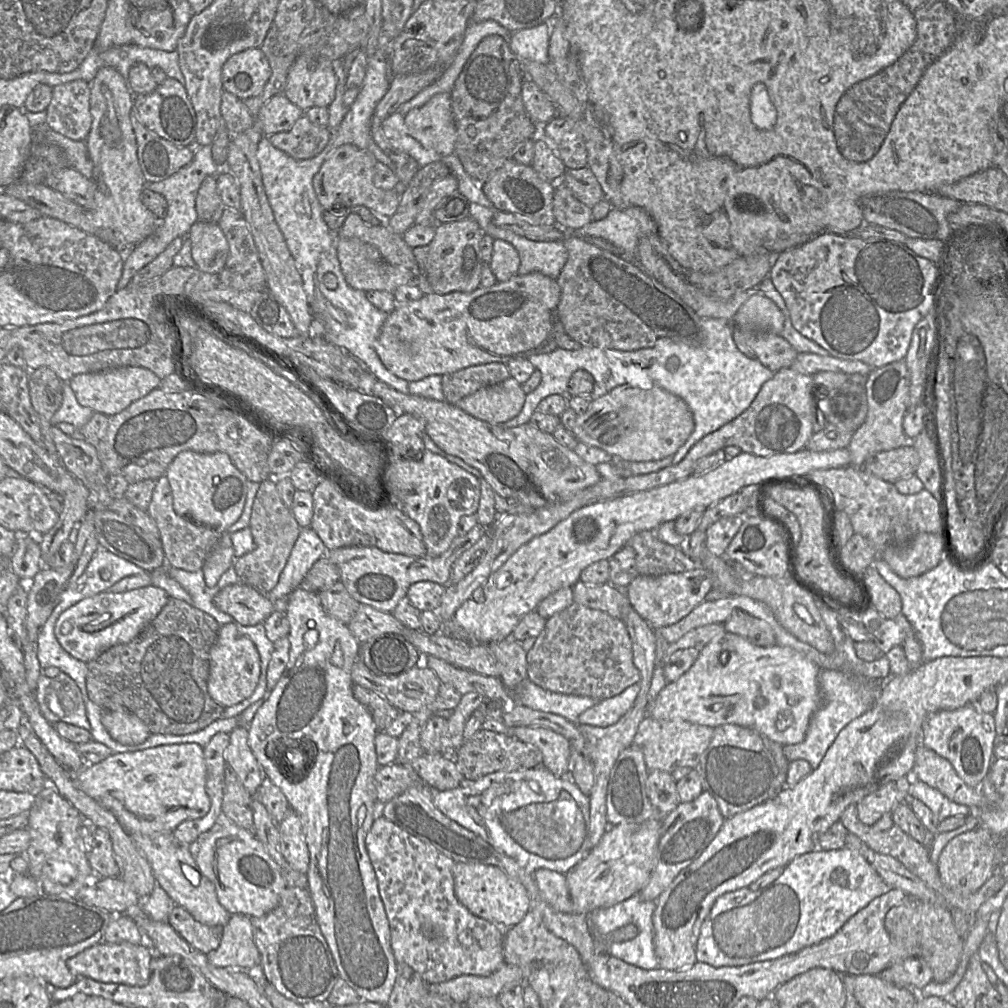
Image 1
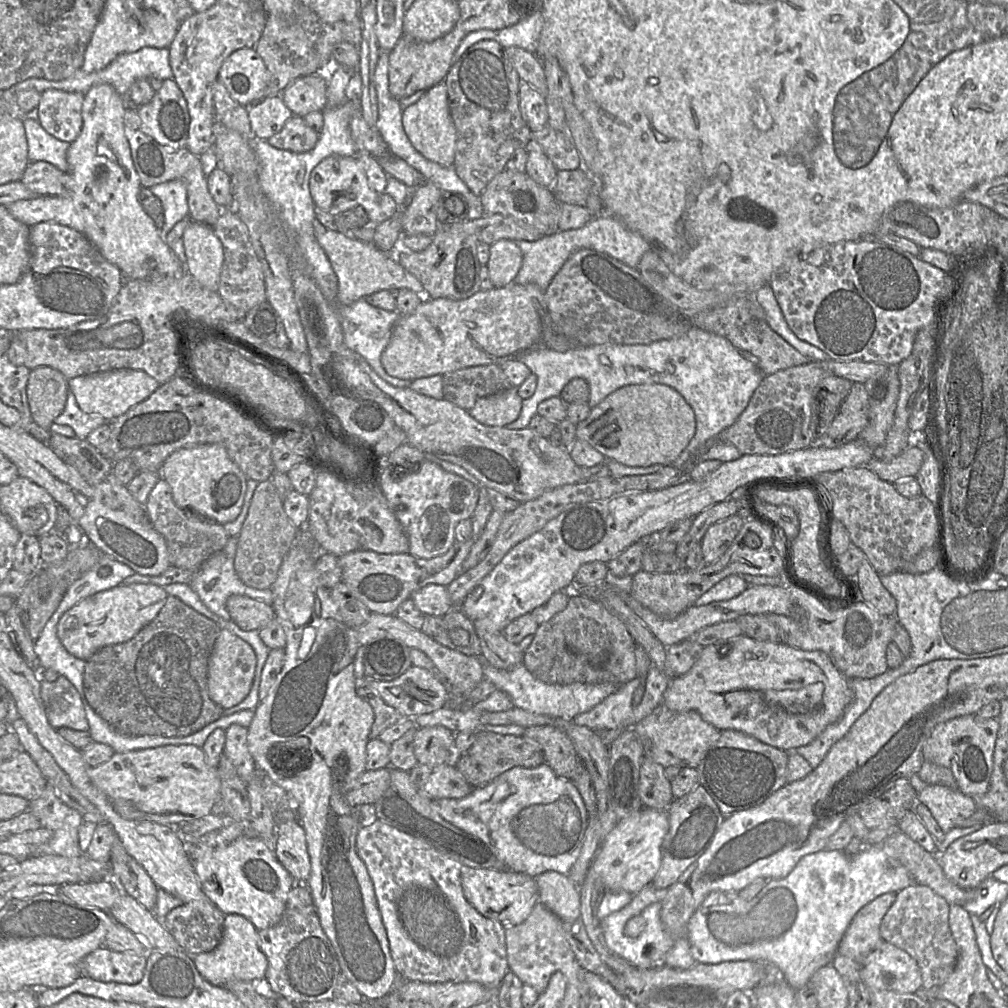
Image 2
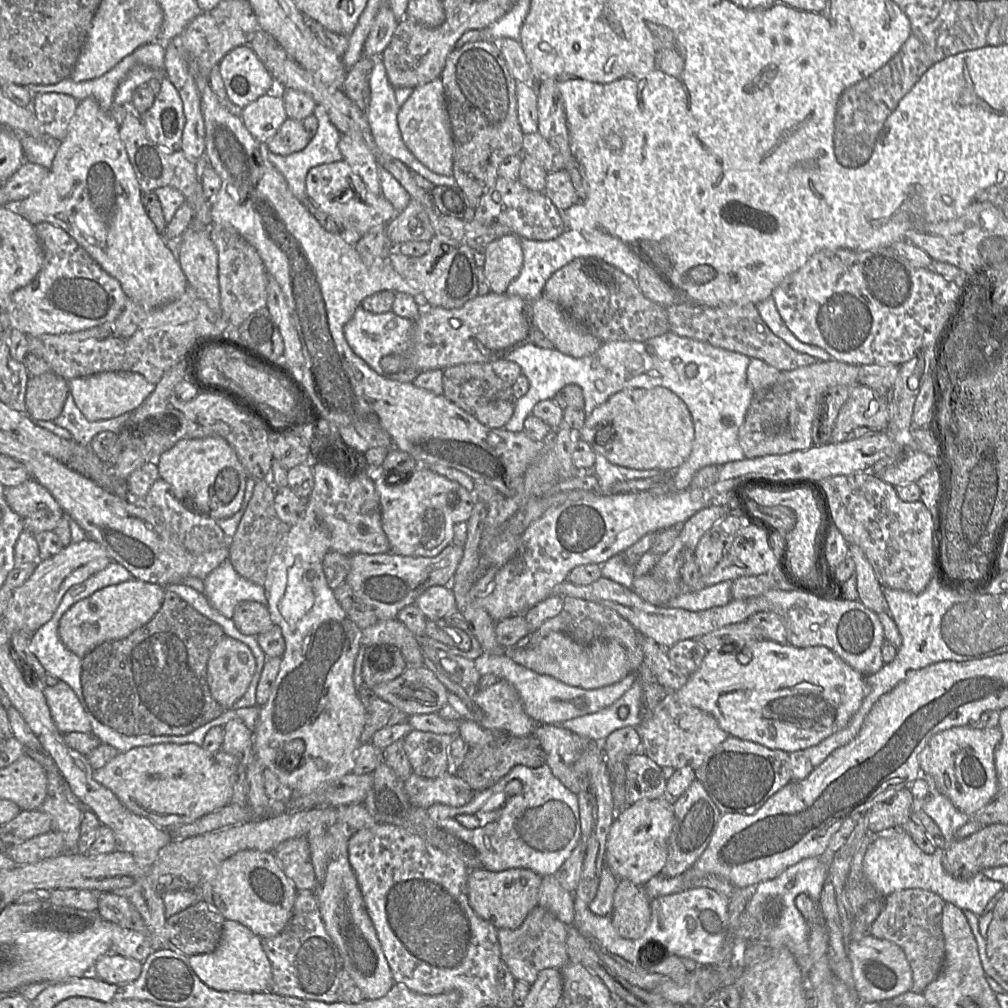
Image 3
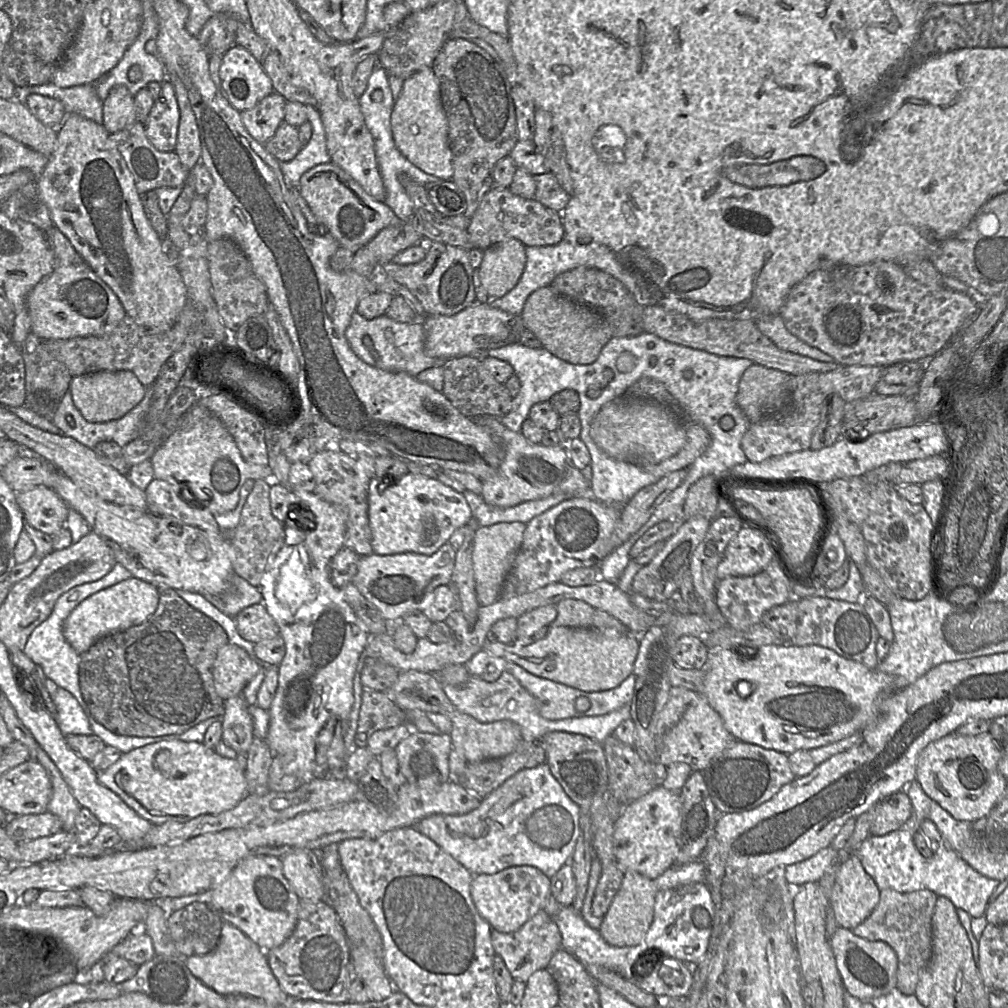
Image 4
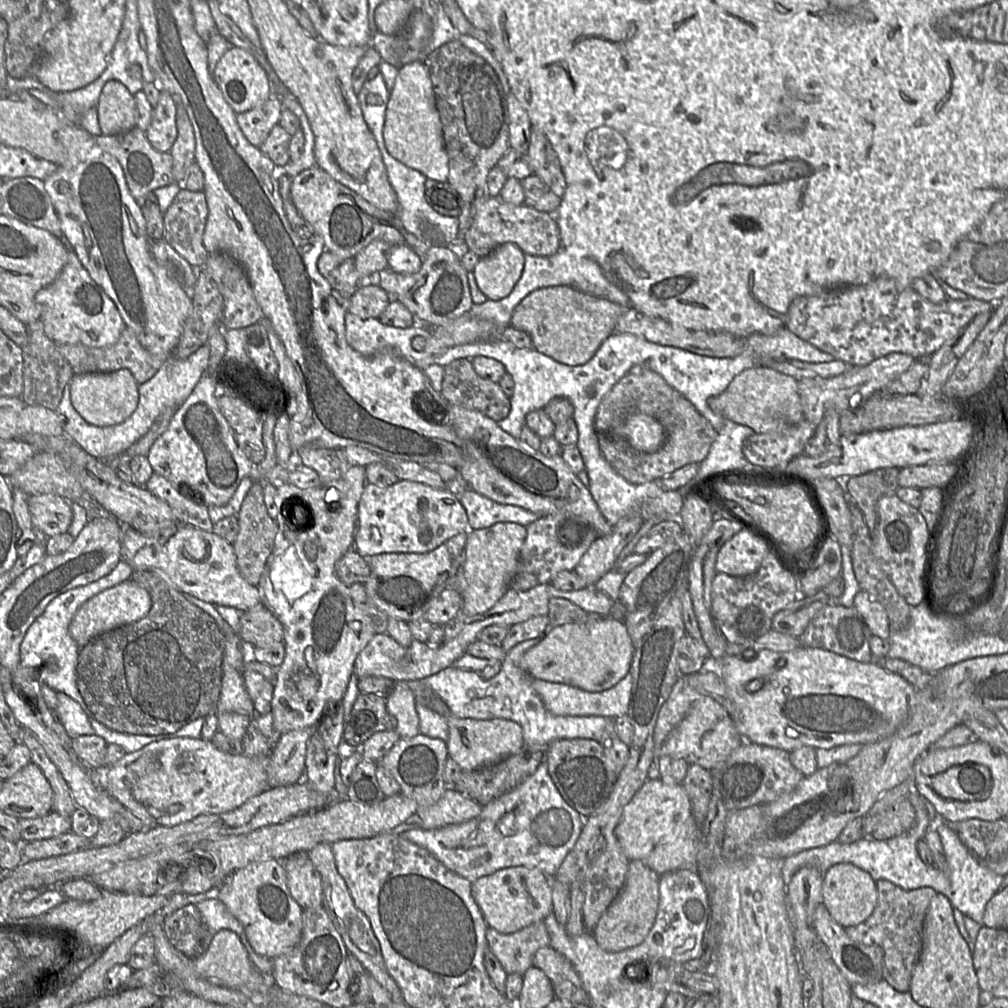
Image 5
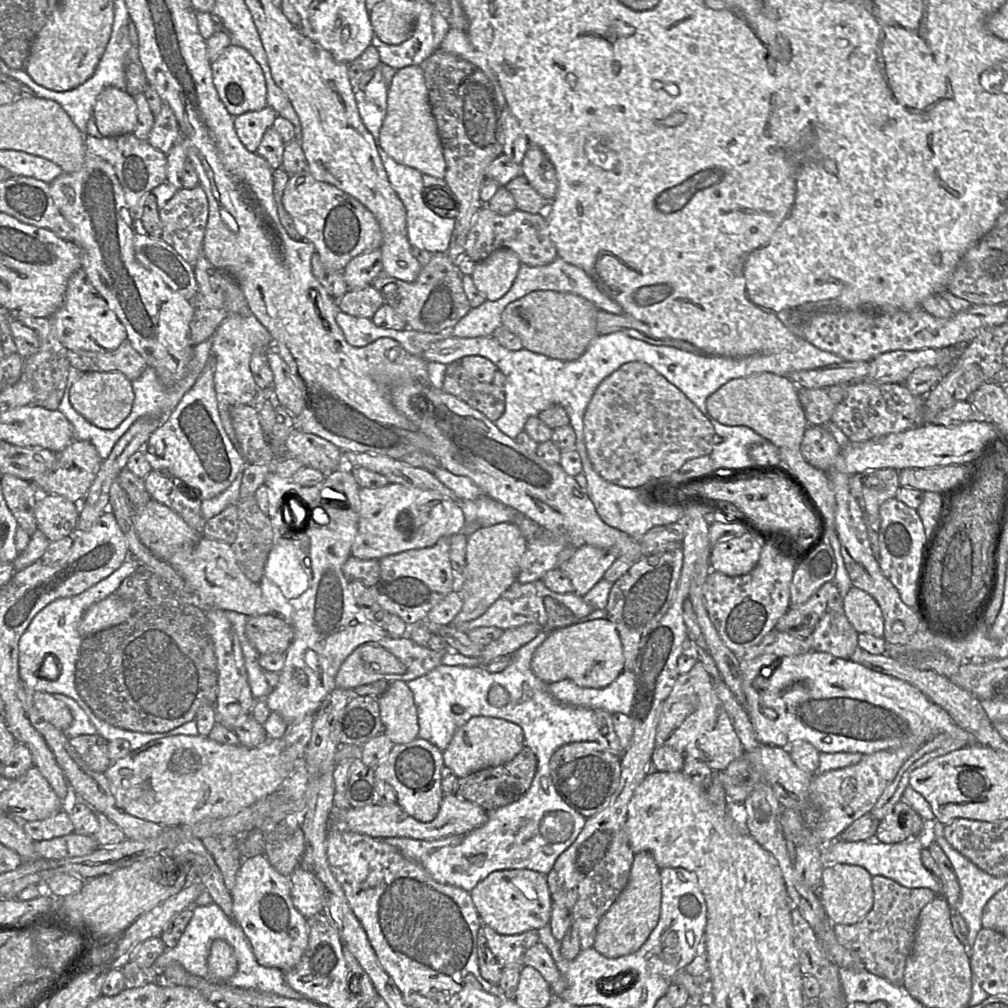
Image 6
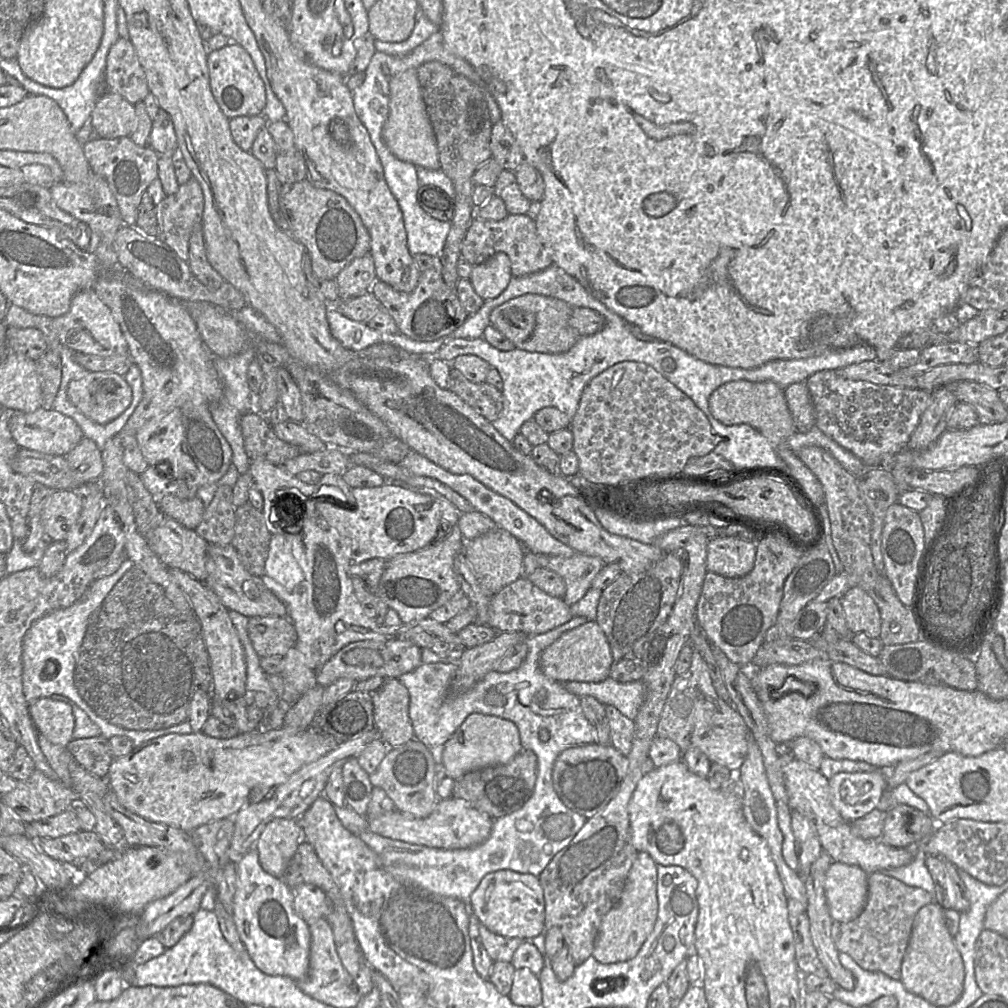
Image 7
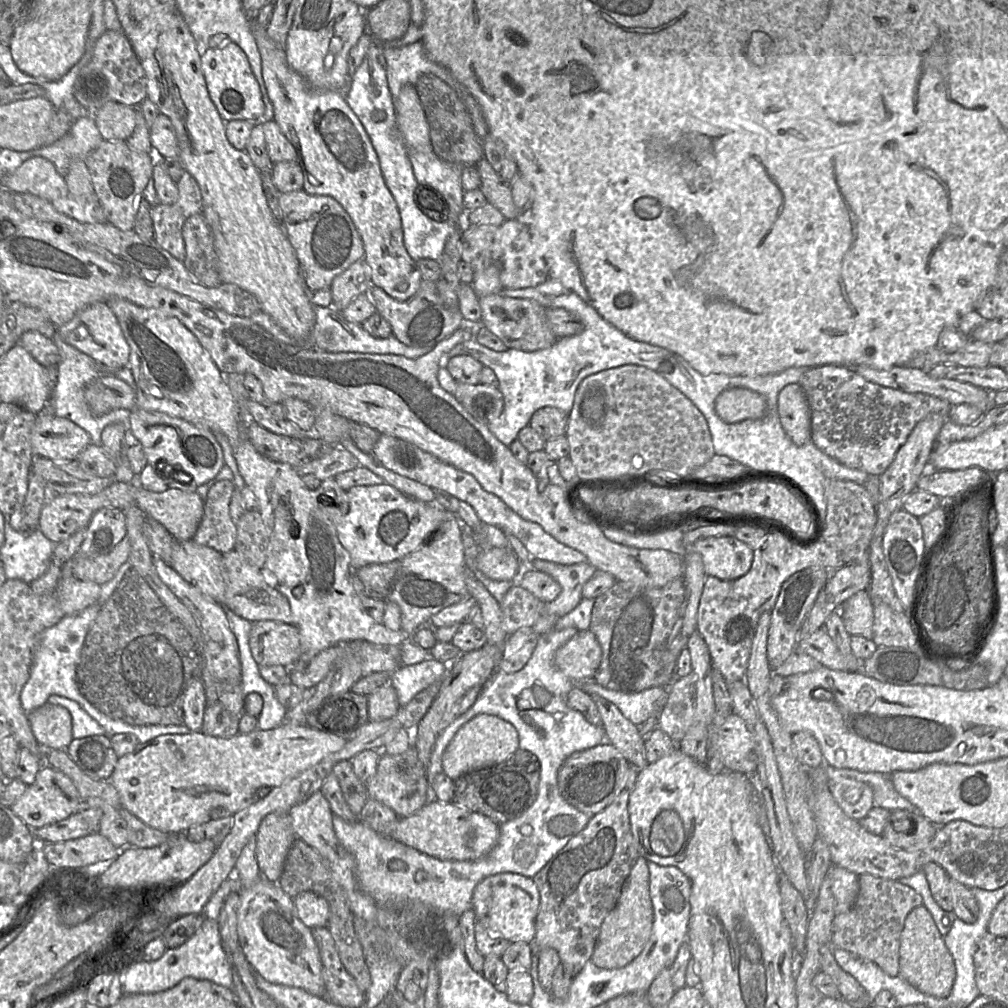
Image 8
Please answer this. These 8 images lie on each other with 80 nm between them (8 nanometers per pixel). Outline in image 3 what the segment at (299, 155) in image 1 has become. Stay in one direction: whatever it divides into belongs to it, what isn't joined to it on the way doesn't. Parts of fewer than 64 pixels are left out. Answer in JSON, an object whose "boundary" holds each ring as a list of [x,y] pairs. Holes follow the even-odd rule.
{"boundary":[[[287,118],[265,147],[273,154],[288,156],[303,150],[310,141],[303,123]]]}

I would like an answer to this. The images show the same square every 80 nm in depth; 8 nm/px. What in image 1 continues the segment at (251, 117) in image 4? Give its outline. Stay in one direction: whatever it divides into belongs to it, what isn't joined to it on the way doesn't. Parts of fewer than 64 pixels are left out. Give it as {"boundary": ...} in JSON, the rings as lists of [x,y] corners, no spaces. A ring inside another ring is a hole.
{"boundary":[[[284,93],[274,95],[259,110],[255,122],[264,136],[288,131],[304,114]]]}

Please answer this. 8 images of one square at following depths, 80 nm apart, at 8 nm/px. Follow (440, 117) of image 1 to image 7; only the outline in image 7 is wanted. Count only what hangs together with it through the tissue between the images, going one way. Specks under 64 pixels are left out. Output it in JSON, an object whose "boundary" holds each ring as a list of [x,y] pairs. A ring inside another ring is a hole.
{"boundary":[[[408,69],[390,79],[389,115],[382,140],[399,160],[431,170],[441,169],[433,127],[429,120],[418,80],[417,69]]]}

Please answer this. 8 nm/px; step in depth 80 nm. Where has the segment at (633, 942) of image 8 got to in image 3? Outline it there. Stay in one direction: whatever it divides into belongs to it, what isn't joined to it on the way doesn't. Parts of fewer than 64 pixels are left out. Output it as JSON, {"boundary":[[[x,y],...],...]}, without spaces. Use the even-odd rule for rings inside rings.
{"boundary":[[[629,880],[618,881],[611,918],[620,937],[634,940],[644,933],[651,917],[650,902],[643,886]]]}

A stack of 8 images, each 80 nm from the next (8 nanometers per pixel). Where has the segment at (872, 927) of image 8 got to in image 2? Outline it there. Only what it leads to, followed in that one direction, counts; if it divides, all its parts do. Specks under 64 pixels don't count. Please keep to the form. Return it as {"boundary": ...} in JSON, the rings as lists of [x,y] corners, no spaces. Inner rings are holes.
{"boundary":[[[912,884],[897,893],[895,902],[883,917],[880,925],[882,939],[907,952],[918,964],[922,975],[922,990],[942,985],[953,972],[958,949],[949,926],[948,902],[927,886]]]}

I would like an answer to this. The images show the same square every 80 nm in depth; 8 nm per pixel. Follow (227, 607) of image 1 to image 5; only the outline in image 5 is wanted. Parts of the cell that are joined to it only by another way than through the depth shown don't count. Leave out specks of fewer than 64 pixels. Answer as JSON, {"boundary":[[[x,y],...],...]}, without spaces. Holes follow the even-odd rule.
{"boundary":[[[264,605],[243,611],[239,638],[249,648],[269,648],[284,640],[284,628],[279,619]]]}

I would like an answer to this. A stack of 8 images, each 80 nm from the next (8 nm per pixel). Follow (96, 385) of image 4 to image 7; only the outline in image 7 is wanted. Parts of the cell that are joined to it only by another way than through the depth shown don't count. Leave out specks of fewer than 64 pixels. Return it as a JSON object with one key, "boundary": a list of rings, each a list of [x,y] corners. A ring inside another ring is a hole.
{"boundary":[[[88,372],[70,382],[68,399],[88,419],[107,424],[129,407],[132,389],[119,374]]]}

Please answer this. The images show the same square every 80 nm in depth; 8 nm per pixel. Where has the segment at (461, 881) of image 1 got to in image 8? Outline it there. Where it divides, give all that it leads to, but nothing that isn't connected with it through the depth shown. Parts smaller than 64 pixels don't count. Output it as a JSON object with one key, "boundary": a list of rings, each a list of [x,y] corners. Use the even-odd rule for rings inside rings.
{"boundary":[[[500,873],[484,878],[472,895],[472,910],[477,921],[491,933],[511,943],[533,943],[539,905],[540,895],[533,878],[516,873]]]}

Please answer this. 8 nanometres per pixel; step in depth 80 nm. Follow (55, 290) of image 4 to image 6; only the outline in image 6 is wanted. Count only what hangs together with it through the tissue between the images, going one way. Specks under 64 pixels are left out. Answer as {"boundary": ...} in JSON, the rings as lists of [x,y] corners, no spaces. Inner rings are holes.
{"boundary":[[[83,267],[69,278],[63,304],[50,319],[57,339],[68,350],[109,352],[117,349],[127,339],[124,326],[92,286]]]}

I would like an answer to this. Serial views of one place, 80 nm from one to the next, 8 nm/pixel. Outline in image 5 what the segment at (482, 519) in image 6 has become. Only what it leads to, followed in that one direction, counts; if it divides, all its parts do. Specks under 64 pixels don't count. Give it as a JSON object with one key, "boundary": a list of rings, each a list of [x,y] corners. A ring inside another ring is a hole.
{"boundary":[[[471,488],[460,492],[459,500],[467,513],[469,530],[487,528],[504,522],[527,527],[540,518],[540,515],[519,506],[495,502]]]}

